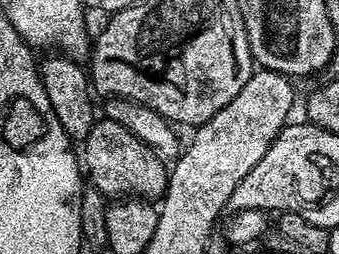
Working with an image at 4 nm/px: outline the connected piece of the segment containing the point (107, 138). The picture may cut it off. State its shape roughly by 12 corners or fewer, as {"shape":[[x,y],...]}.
{"shape":[[112,120],[82,141],[89,184],[107,198],[159,198],[168,165]]}

